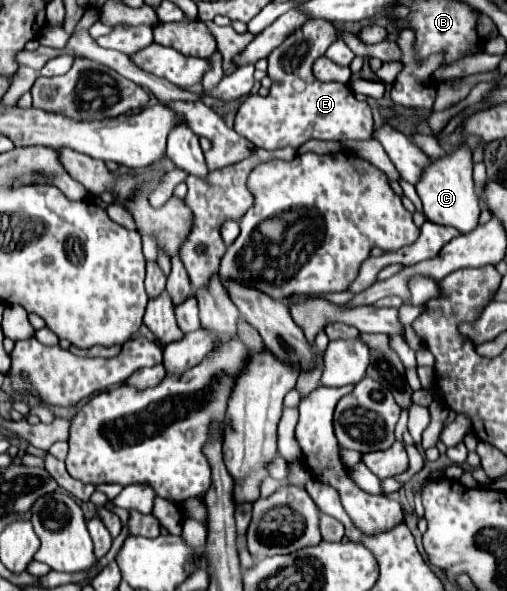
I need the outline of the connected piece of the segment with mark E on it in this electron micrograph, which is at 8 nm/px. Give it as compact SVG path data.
M309 20L305 22L299 30L295 30L281 46L277 46L271 54L269 54L269 78L271 78L271 88L269 88L269 96L247 96L245 102L239 106L239 112L235 116L235 130L245 136L249 142L253 142L257 148L265 148L265 150L277 150L277 148L285 148L291 146L295 150L299 150L301 144L305 144L307 140L315 138L315 140L335 140L335 142L343 142L343 140L371 140L373 138L373 116L371 116L371 108L367 102L359 102L353 96L353 90L348 84L338 82L321 82L313 76L313 62L325 54L325 50L329 48L329 44L333 40L337 40L337 32L335 26L331 22L323 22L323 20Z

